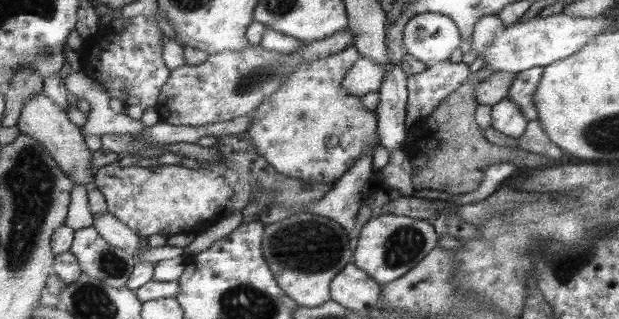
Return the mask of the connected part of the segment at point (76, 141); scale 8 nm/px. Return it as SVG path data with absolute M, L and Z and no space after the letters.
M37 92L35 96L29 96L21 105L21 114L16 123L16 128L20 133L30 136L32 140L37 140L42 147L50 153L50 156L62 169L62 172L70 176L74 182L85 182L91 174L89 170L89 150L83 144L83 136L79 134L79 128L67 120L65 112L53 102L49 100L43 92Z

